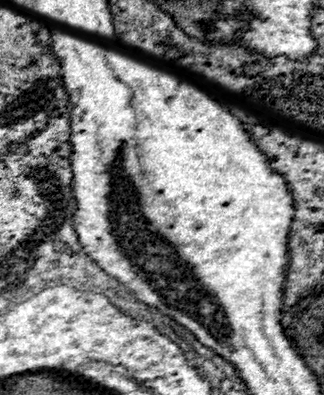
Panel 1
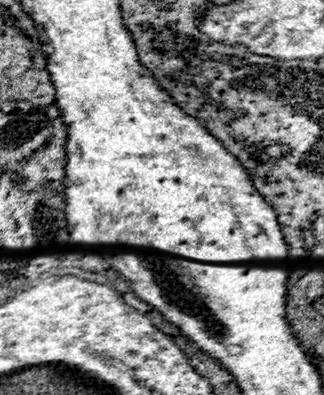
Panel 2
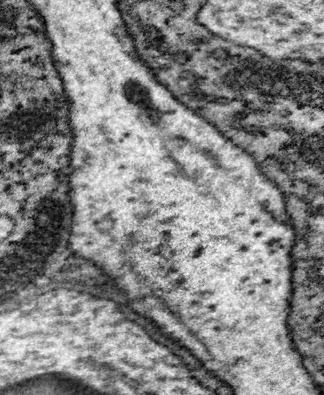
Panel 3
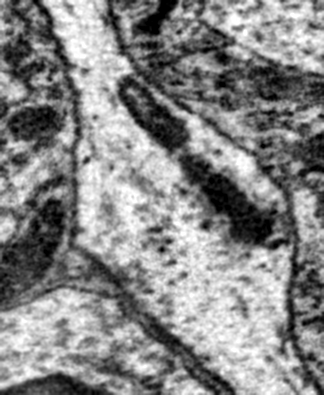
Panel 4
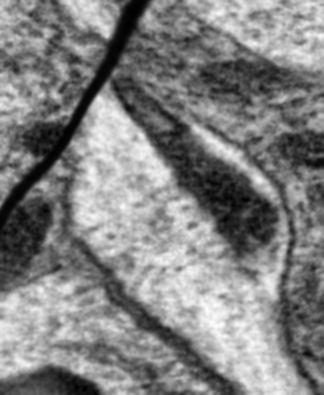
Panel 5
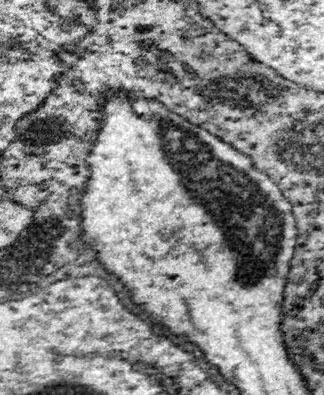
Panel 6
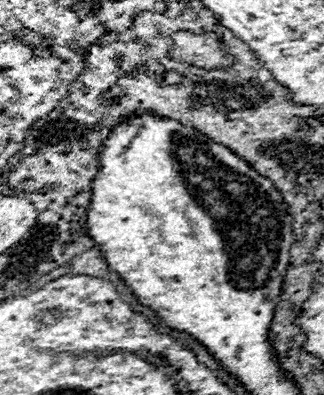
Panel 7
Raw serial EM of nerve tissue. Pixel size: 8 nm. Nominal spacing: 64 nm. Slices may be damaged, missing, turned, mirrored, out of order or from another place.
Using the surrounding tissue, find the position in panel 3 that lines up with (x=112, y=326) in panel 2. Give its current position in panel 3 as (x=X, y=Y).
(x=110, y=341)

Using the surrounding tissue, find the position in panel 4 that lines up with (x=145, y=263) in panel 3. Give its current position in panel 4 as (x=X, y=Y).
(x=146, y=266)

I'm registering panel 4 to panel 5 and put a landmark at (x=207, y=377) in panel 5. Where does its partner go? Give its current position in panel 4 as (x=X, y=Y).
(x=209, y=379)

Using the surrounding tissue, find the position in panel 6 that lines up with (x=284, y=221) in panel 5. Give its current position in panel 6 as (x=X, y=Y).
(x=290, y=226)

